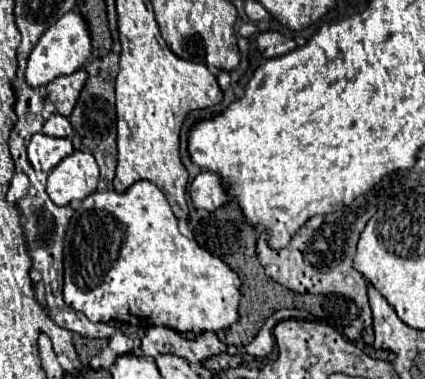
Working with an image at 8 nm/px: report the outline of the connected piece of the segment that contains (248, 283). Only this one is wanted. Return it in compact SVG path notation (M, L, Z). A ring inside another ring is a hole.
M227 202L225 206L221 206L217 212L207 214L207 222L201 222L197 226L197 230L193 230L195 240L201 248L205 248L207 252L211 252L213 256L221 258L225 264L229 264L229 268L239 276L241 280L241 302L239 302L239 320L235 324L231 324L225 330L225 338L227 344L243 344L247 346L259 332L259 328L263 326L263 322L277 310L281 308L289 308L291 296L289 292L279 286L275 280L267 278L263 266L259 264L257 256L255 256L255 228L245 224L243 214L239 212L239 208L231 202ZM287 294L287 300L285 300Z

